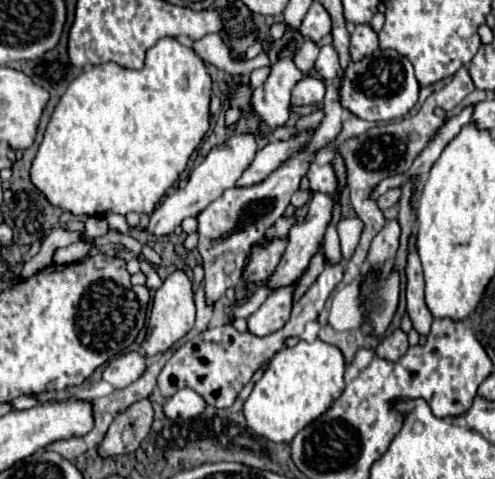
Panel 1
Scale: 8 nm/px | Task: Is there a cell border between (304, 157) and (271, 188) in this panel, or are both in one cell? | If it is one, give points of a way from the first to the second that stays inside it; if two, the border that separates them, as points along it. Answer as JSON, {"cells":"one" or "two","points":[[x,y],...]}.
{"cells":"one","points":[[270,186]]}

